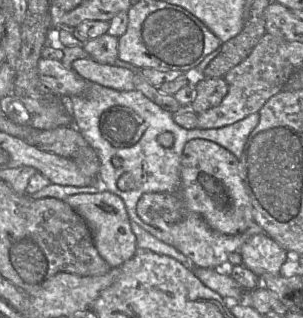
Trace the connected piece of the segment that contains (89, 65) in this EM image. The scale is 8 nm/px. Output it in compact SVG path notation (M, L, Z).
M92 58L77 59L73 70L84 79L118 91L135 90L134 72L116 65L101 64Z

